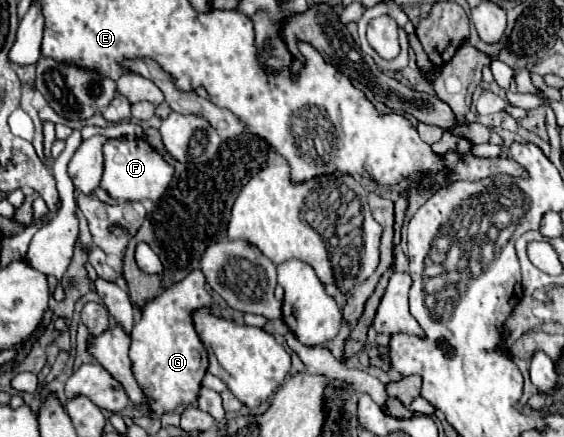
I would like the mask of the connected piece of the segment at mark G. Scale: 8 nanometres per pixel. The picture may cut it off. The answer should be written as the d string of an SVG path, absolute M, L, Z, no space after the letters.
M193 269L179 283L173 283L153 301L147 301L131 331L129 355L133 361L133 373L143 391L155 401L145 407L153 409L157 415L197 401L201 379L207 371L207 351L193 325L193 311L201 307L207 307L213 315L221 317L219 305L205 291L205 277L201 269Z

